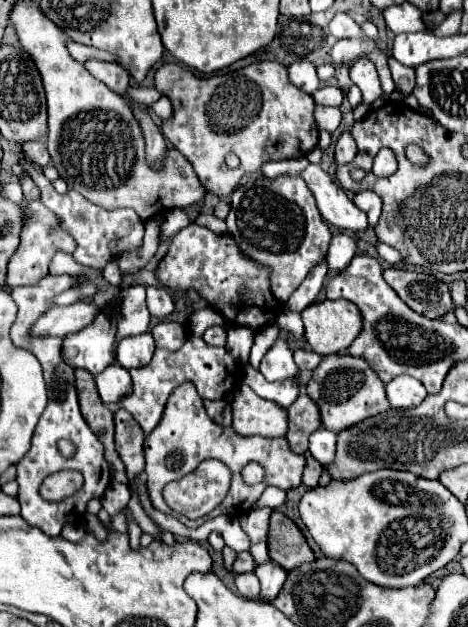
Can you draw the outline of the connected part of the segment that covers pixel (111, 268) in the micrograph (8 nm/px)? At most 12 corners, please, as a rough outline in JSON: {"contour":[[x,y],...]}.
{"contour":[[116,260],[104,269],[104,279],[119,286],[122,273]]}

